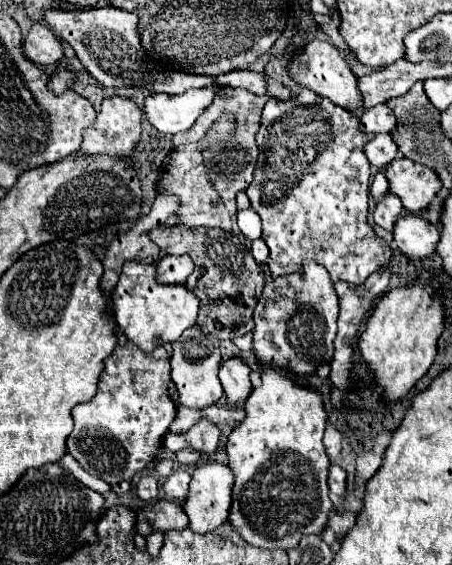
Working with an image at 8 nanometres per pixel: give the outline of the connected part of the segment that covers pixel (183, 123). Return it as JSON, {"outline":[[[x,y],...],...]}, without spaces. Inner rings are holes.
{"outline":[[[219,85],[191,89],[183,95],[153,93],[147,97],[143,113],[157,131],[175,135],[193,127],[195,119],[207,109],[207,105],[211,105],[217,91]]]}

